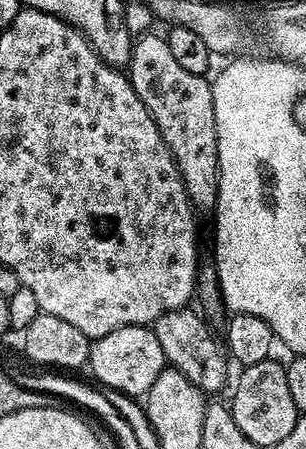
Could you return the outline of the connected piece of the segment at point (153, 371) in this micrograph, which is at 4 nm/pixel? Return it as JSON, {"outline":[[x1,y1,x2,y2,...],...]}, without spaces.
{"outline":[[147,326,118,328,98,337,91,346,89,369,99,379,96,381,105,387,116,388,127,396,146,397,147,391,153,386,153,382,157,382,164,367,161,343,155,337,154,331]]}

